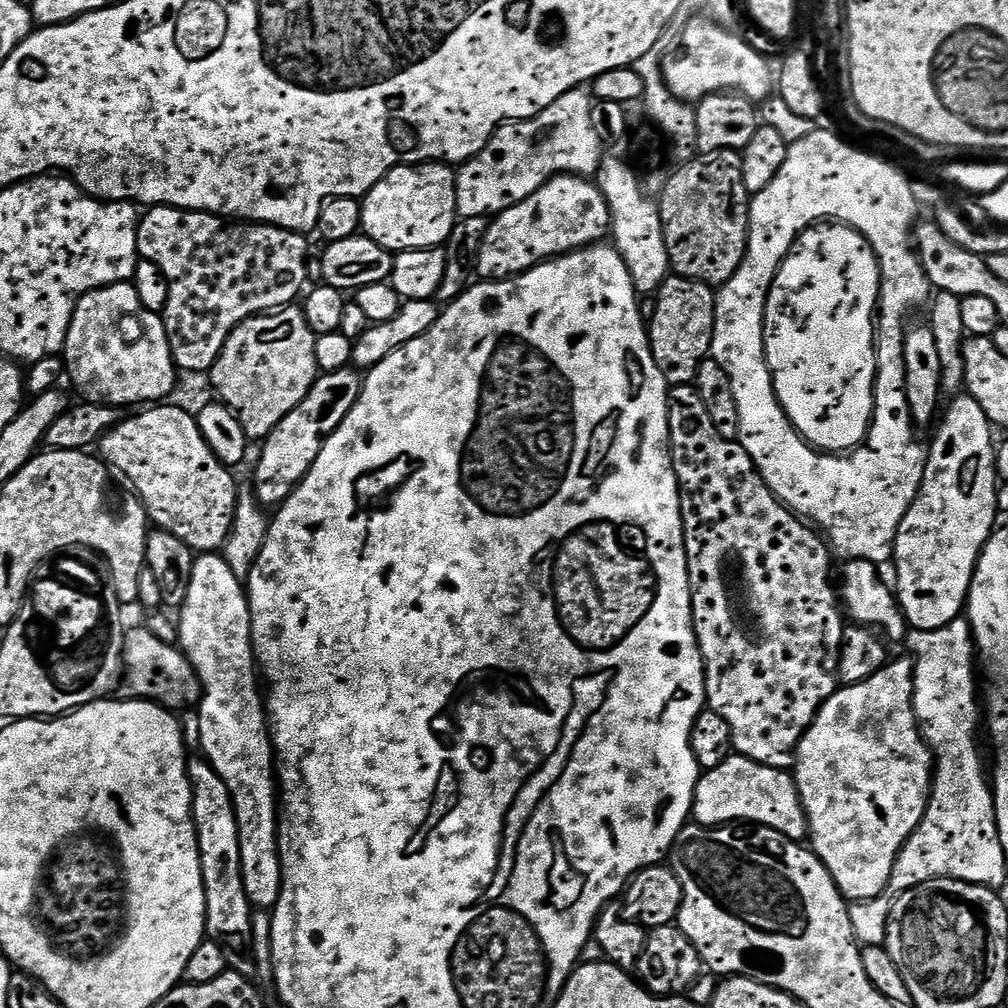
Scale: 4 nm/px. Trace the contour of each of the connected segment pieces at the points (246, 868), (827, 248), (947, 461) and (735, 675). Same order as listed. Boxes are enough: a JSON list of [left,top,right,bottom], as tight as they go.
[[178,554,282,910],[764,222,880,454],[894,394,998,630],[668,384,846,770]]

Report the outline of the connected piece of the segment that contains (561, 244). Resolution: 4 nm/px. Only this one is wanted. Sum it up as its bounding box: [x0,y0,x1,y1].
[475,176,610,281]

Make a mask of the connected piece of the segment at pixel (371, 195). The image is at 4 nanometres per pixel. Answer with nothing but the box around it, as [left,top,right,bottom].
[360,162,456,253]

